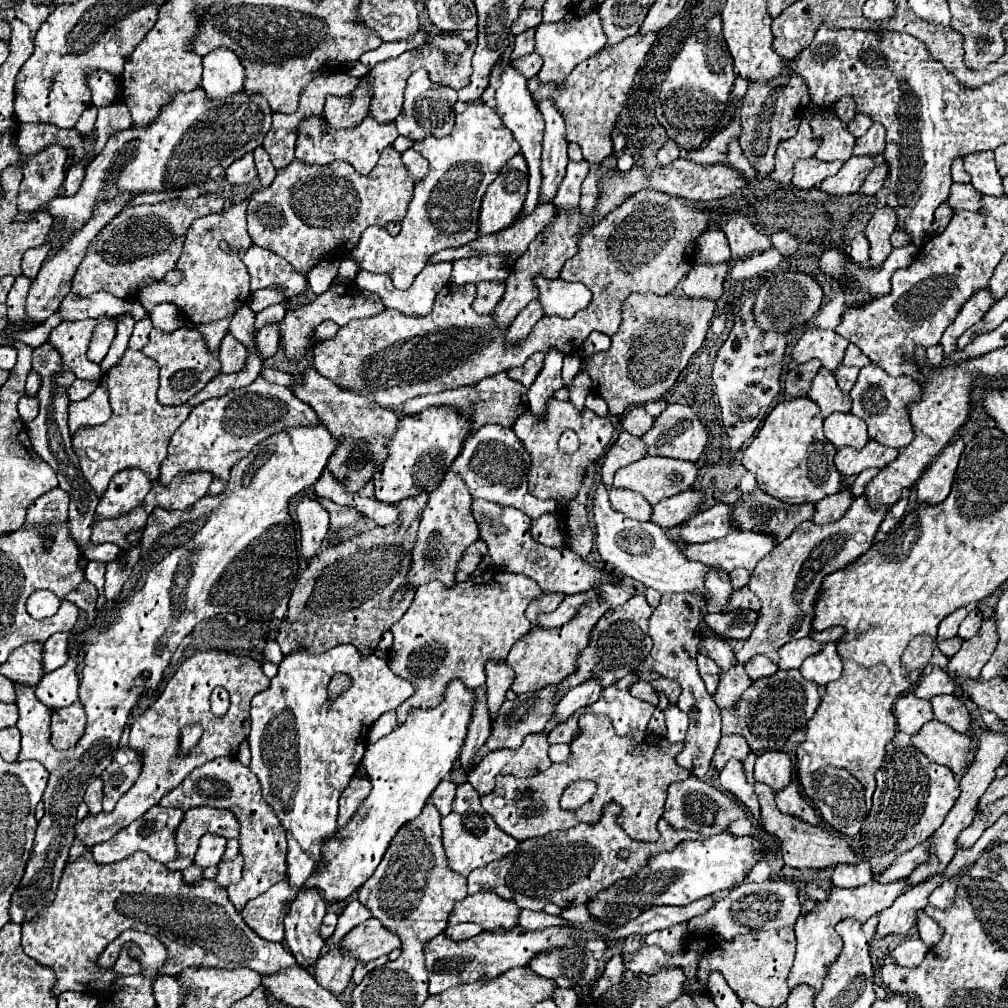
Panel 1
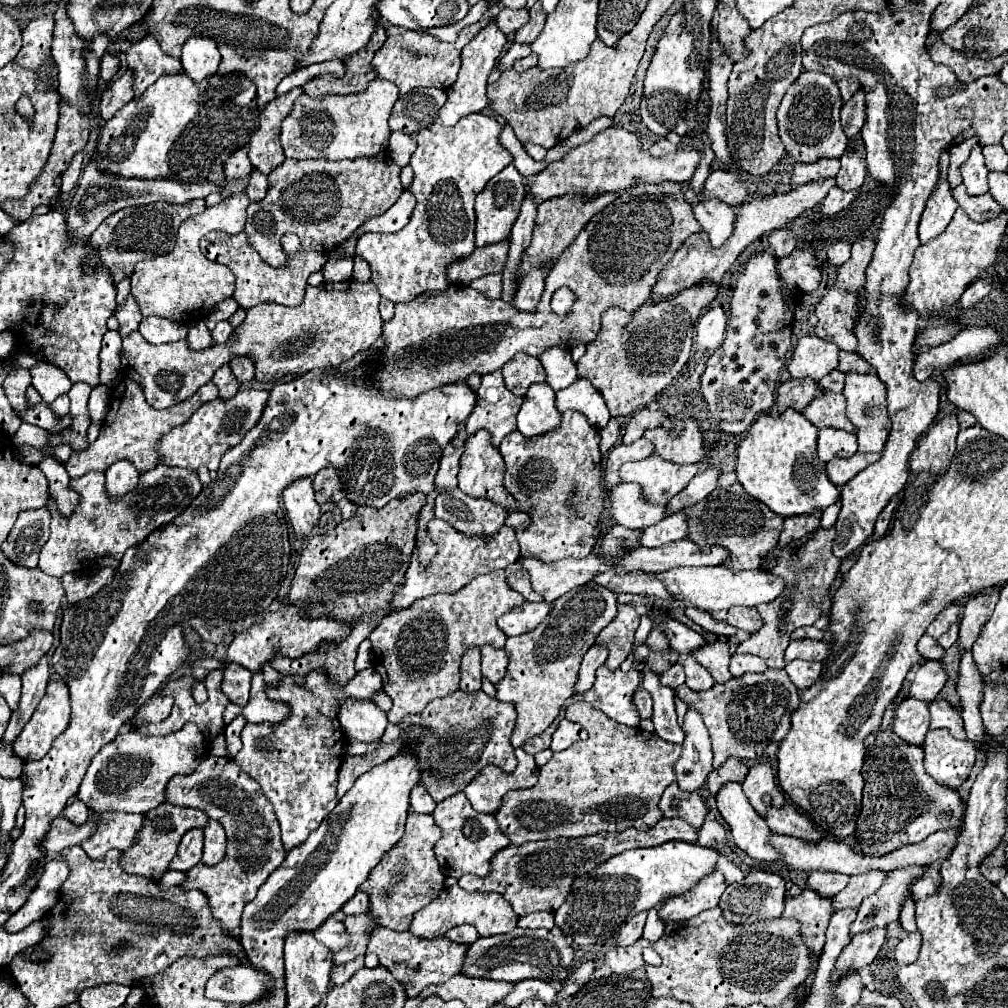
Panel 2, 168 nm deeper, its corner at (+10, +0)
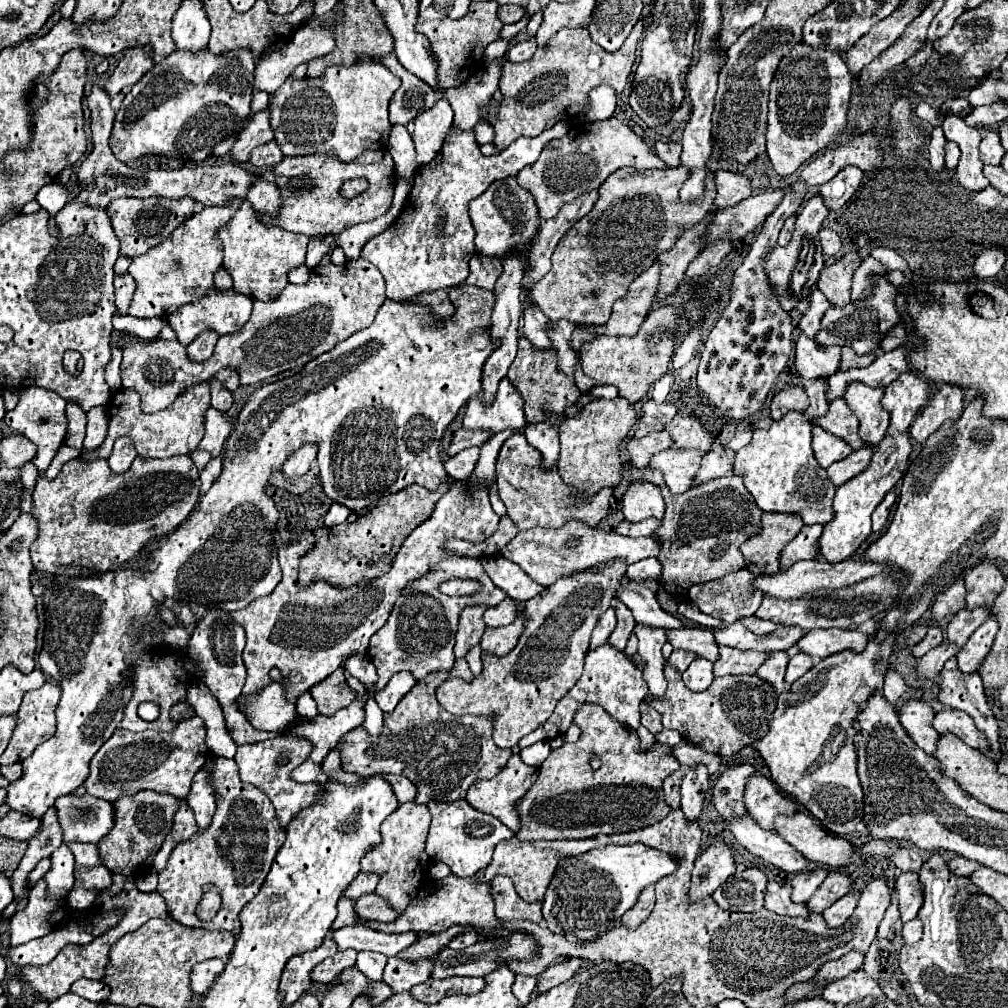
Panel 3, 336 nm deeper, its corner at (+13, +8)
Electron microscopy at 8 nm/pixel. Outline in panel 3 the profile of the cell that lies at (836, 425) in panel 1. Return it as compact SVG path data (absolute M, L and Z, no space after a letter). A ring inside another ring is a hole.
M820 426L812 428L812 448L814 448L814 458L822 468L828 468L830 464L844 460L852 452L852 448L844 440L838 440L838 436L830 436Z

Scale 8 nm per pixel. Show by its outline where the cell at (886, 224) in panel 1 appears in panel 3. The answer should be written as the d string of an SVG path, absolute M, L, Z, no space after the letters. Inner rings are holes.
M856 252L846 254L842 260L830 264L820 272L816 288L828 298L832 306L850 304L850 284L854 276L854 268L858 268L860 258Z

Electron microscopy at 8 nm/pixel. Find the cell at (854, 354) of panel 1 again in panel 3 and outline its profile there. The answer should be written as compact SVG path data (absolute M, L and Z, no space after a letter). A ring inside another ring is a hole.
M842 348L842 362L840 362L840 368L842 368L842 370L864 368L864 366L870 366L874 360L876 360L876 352L868 352L868 354L864 354L864 356L858 356L854 350Z

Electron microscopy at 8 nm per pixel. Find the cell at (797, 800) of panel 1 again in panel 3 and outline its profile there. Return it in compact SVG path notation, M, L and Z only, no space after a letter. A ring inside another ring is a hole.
M796 812L794 816L778 816L776 820L776 832L788 842L792 844L804 858L812 860L812 862L818 862L818 864L824 864L828 868L844 868L848 864L852 864L852 854L854 854L854 848L852 844L846 840L846 838L838 838L830 832L826 832L826 828L820 826L820 822L812 820L808 814L804 812Z

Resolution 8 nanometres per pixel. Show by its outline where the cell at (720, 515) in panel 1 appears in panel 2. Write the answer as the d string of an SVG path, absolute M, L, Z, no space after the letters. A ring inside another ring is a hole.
M675 512L667 518L663 518L661 522L645 528L641 534L641 544L655 548L655 546L671 544L675 540L683 540L683 538L687 538L687 534L689 534L687 516L683 512Z

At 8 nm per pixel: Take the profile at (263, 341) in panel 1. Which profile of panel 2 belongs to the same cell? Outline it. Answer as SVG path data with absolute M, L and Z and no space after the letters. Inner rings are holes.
M233 356L233 360L229 364L231 364L237 380L241 380L241 384L249 382L255 376L255 362L251 356Z

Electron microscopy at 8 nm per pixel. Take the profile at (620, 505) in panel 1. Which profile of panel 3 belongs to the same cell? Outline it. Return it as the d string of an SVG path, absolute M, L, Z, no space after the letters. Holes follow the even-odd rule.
M632 482L622 500L624 518L630 522L642 522L646 518L664 516L664 500L660 488L646 482Z

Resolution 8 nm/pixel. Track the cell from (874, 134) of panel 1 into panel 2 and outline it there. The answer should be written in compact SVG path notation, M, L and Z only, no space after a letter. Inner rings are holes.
M855 138L851 146L841 156L841 168L837 172L837 186L843 190L853 190L863 184L867 178L867 166L865 166L865 144L861 138Z

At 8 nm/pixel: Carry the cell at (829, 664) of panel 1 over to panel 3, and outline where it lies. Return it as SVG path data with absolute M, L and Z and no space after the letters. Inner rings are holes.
M798 652L798 654L796 654L794 658L790 658L790 662L788 662L788 668L786 668L786 682L792 684L792 682L798 680L800 676L804 676L812 666L814 666L812 658L810 658L808 654L804 654L804 652Z

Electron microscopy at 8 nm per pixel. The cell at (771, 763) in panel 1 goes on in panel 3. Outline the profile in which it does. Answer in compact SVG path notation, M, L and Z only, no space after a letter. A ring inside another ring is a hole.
M754 772L754 776L750 778L744 802L752 820L764 830L774 830L774 820L778 814L792 816L800 810L794 798L778 792L774 782L758 772Z

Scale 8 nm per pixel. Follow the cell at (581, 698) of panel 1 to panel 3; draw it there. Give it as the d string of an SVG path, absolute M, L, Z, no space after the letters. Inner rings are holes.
M610 606L610 608L598 618L598 624L596 624L594 632L592 632L590 648L594 648L594 644L604 644L604 642L608 640L610 632L614 630L614 626L616 626L616 612L614 612L614 608Z

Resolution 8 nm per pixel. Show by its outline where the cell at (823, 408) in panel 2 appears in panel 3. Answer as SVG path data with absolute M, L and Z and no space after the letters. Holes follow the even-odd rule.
M834 400L834 404L830 404L830 410L824 416L824 420L816 420L816 424L822 426L826 432L848 442L854 450L866 448L866 442L858 434L858 418L850 412L850 408L846 406L844 400Z

